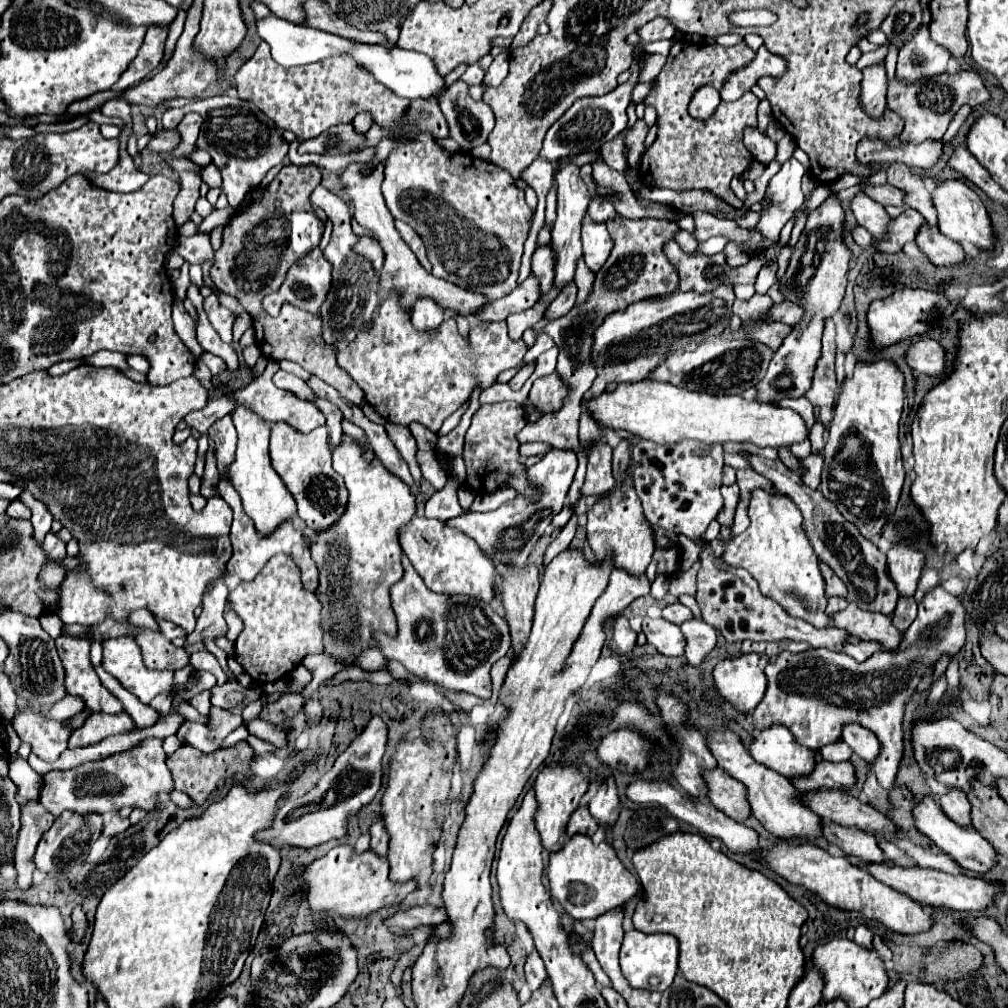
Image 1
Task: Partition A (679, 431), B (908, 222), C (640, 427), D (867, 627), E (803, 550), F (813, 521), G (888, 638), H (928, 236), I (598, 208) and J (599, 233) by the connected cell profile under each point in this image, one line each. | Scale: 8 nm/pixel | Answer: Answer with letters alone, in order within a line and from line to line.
A C
B
D G
E
F
H
I
J

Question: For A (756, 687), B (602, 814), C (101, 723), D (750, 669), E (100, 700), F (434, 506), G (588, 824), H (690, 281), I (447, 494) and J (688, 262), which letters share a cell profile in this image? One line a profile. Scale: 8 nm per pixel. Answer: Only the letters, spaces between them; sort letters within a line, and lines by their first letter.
A D
B
C
E
F I
G
H J

